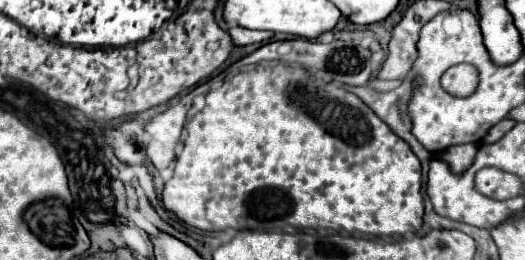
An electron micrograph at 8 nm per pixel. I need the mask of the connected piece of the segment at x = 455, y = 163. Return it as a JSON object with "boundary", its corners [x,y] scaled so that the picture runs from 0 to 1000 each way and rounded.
{"boundary":[[[893,550],[850,569],[838,596],[834,596],[834,612],[850,623],[863,665],[876,669],[897,638],[905,600],[907,558]]]}

